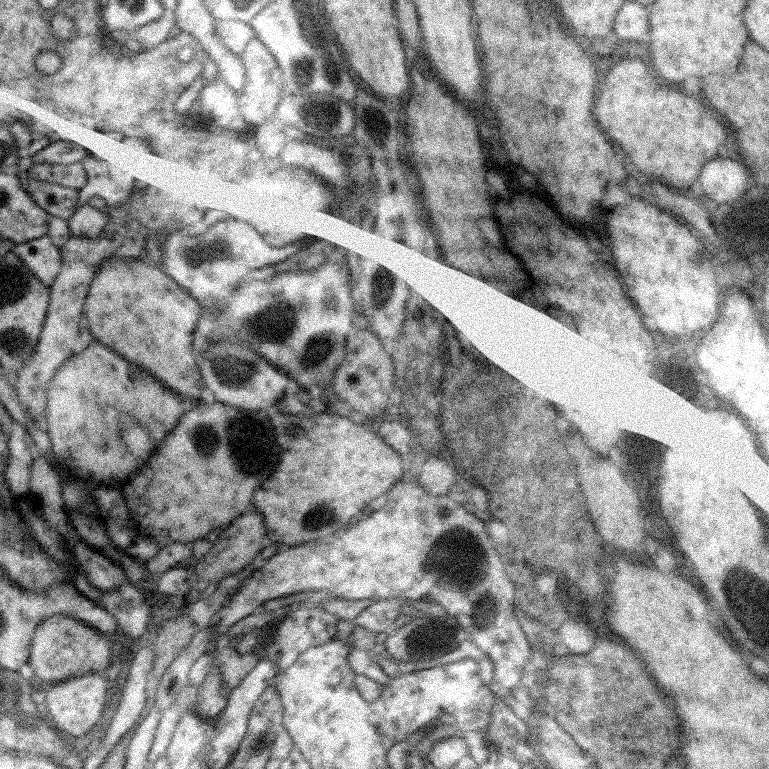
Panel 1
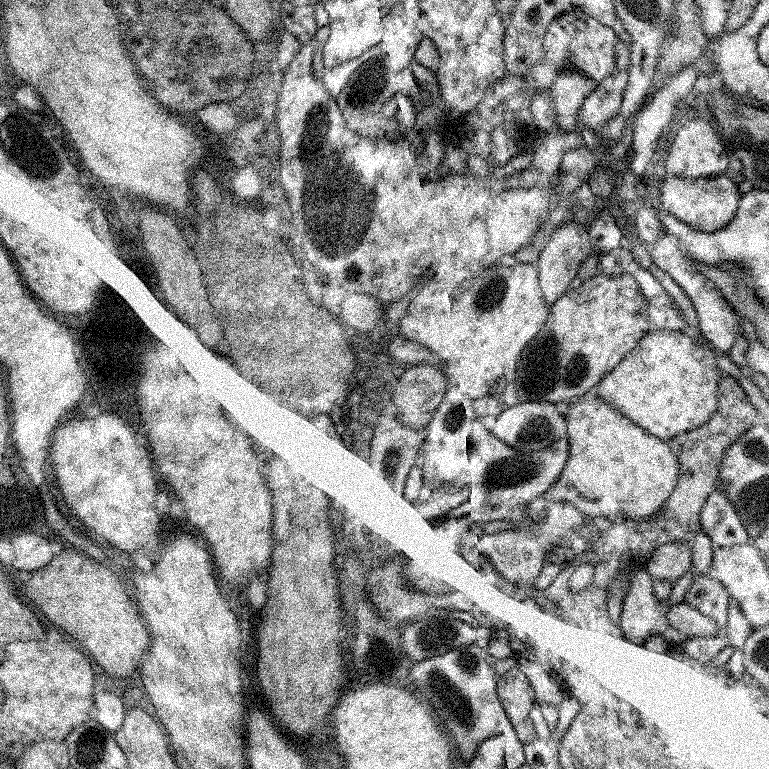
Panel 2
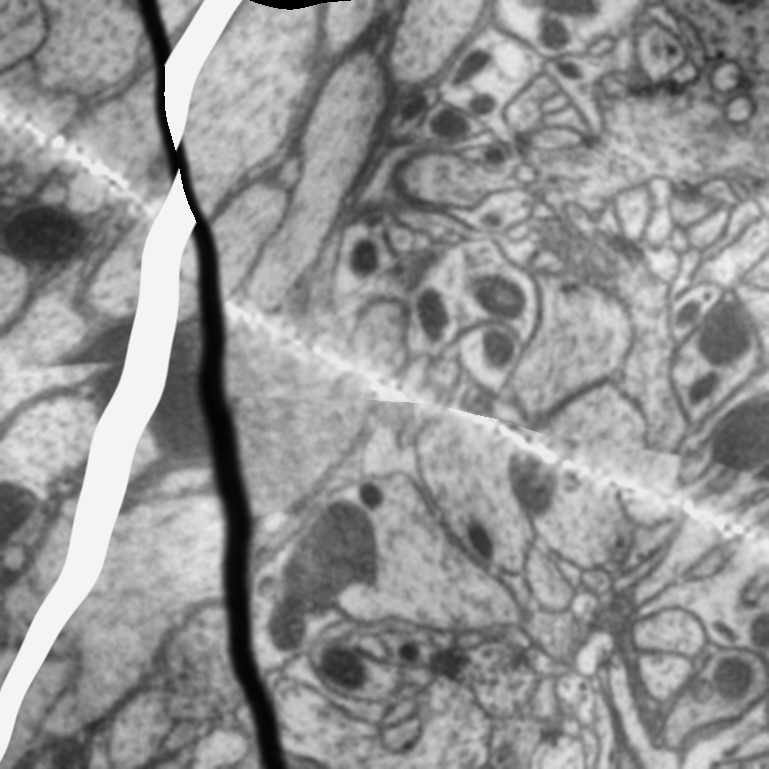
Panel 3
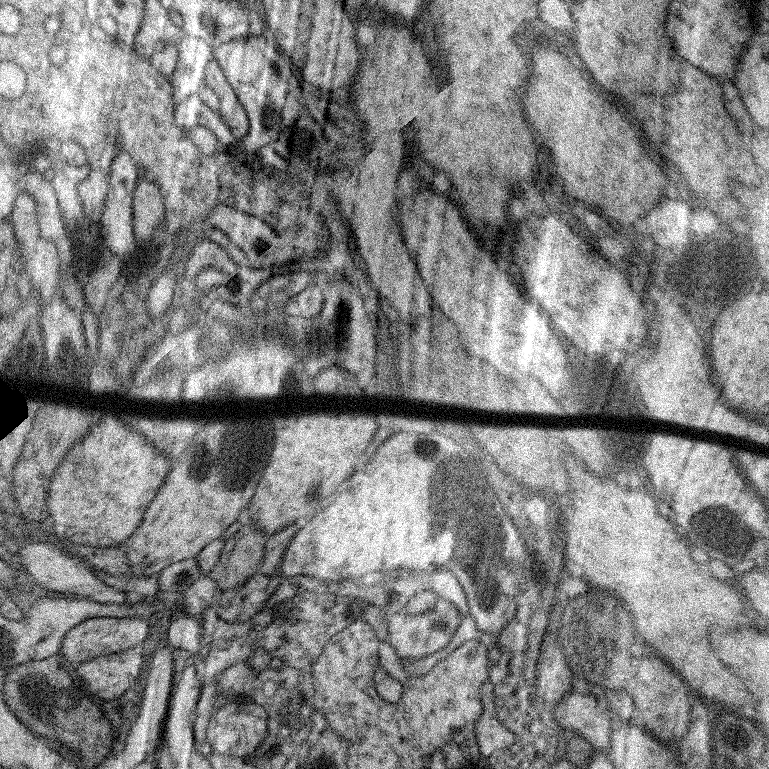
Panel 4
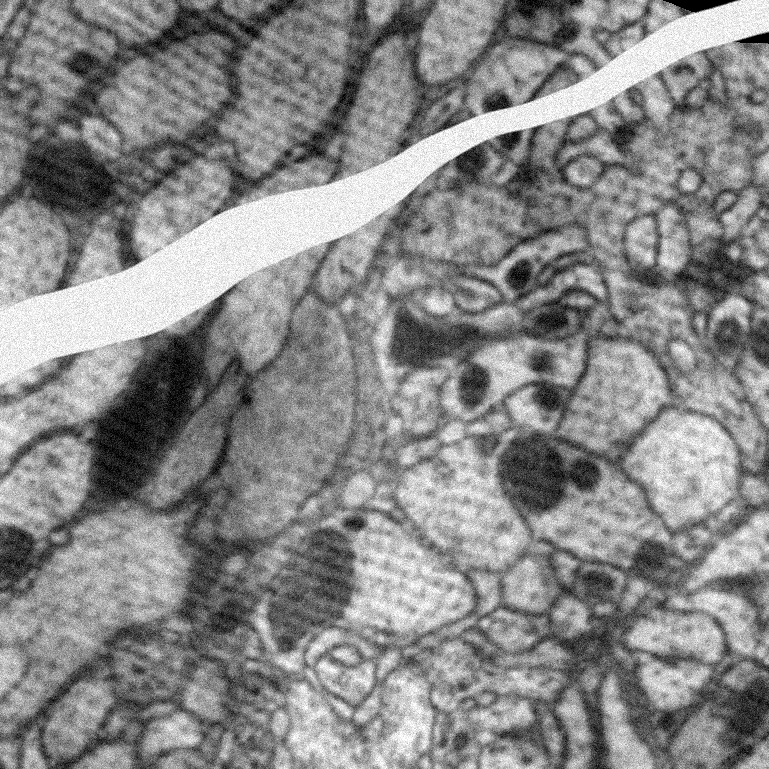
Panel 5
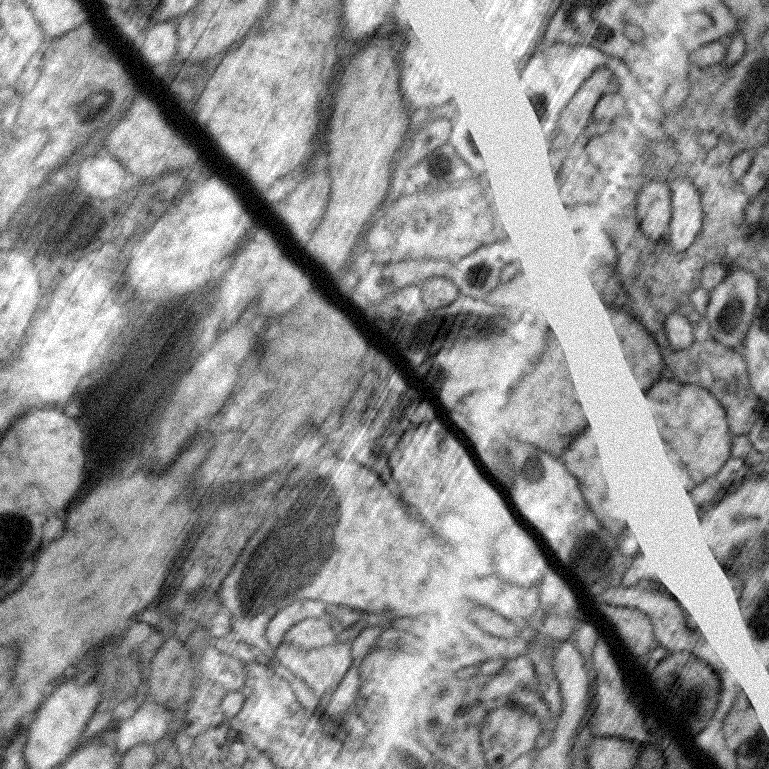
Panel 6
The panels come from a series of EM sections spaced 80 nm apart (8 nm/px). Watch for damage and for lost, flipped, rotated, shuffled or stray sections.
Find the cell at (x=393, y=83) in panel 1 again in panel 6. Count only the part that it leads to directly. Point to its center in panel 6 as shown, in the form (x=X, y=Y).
(x=510, y=6)

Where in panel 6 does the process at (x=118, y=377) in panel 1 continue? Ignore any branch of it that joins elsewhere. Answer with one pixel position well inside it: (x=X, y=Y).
(x=680, y=431)

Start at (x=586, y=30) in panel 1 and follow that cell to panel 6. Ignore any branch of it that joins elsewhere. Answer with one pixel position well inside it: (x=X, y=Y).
(x=227, y=12)

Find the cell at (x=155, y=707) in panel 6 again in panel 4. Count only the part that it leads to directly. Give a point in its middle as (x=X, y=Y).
(x=578, y=714)

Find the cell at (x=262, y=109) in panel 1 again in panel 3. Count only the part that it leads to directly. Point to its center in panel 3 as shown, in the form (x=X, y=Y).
(x=525, y=115)

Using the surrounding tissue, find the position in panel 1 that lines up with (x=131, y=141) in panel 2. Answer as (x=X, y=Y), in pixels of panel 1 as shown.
(x=651, y=614)

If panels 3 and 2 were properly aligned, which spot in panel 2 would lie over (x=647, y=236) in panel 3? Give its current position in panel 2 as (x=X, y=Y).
(x=657, y=580)

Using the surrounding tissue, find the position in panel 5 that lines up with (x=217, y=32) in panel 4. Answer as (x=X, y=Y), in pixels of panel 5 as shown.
(x=554, y=37)

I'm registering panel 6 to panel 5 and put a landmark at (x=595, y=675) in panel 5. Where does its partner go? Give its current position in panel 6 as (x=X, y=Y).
(x=588, y=635)

